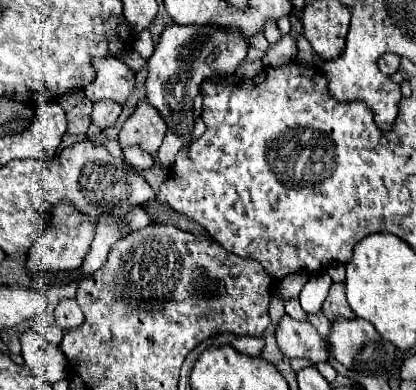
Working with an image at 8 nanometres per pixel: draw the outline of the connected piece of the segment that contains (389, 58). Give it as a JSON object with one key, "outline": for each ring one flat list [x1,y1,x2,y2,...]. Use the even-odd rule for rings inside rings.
{"outline":[[392,53,382,55,382,57,378,59,378,67,380,67,382,73,394,75,396,71,400,71,400,57,398,57,398,55,392,55]]}

